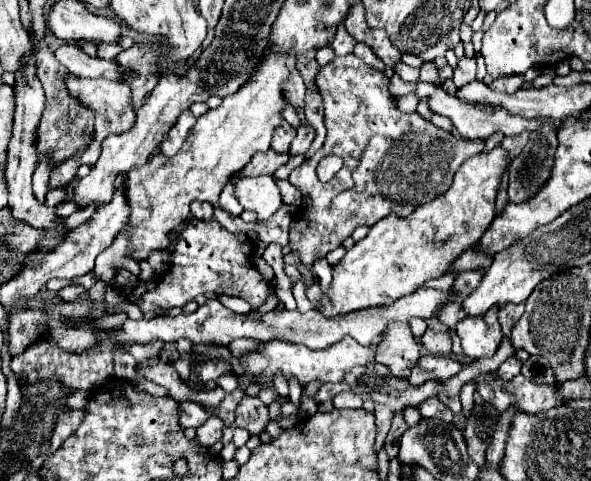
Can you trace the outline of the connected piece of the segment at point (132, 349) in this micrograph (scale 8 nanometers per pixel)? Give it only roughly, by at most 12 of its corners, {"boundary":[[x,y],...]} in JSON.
{"boundary":[[161,341],[125,345],[123,351],[141,363],[161,353]]}

